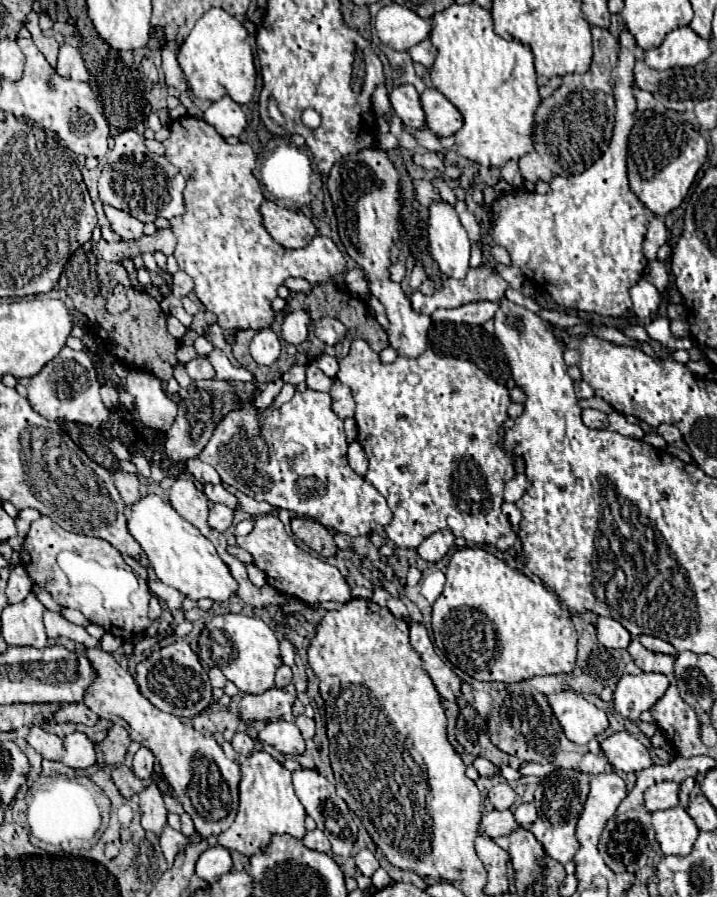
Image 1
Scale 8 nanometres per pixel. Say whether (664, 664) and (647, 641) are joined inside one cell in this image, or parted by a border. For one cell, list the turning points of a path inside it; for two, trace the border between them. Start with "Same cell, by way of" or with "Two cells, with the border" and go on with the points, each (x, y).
Two cells, with the border (638, 637), (645, 649), (649, 649), (653, 653), (675, 656)

